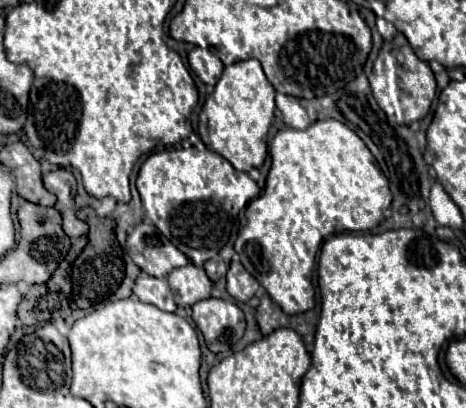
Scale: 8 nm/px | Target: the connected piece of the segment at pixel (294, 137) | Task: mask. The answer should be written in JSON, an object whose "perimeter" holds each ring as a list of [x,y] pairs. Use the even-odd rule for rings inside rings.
{"perimeter":[[[317,120],[305,130],[283,128],[270,142],[269,154],[271,167],[265,190],[246,206],[247,224],[235,242],[235,252],[241,256],[241,264],[249,274],[257,278],[285,314],[299,314],[315,306],[311,274],[323,238],[339,232],[373,230],[383,220],[383,212],[391,206],[393,196],[389,180],[365,142],[339,120]]]}

